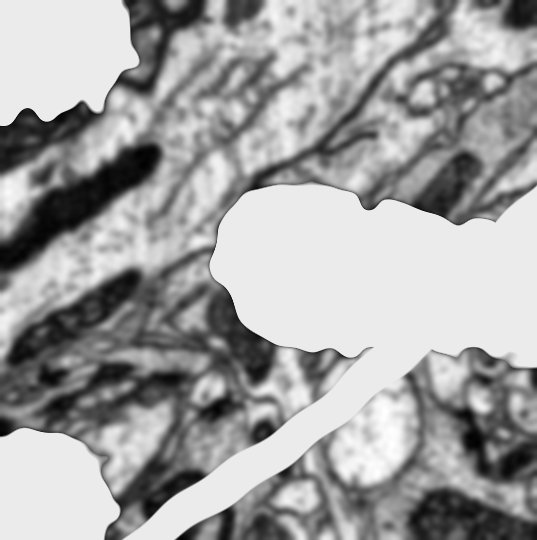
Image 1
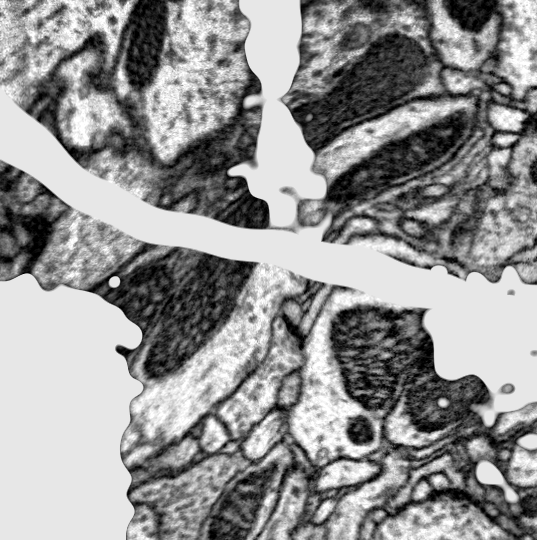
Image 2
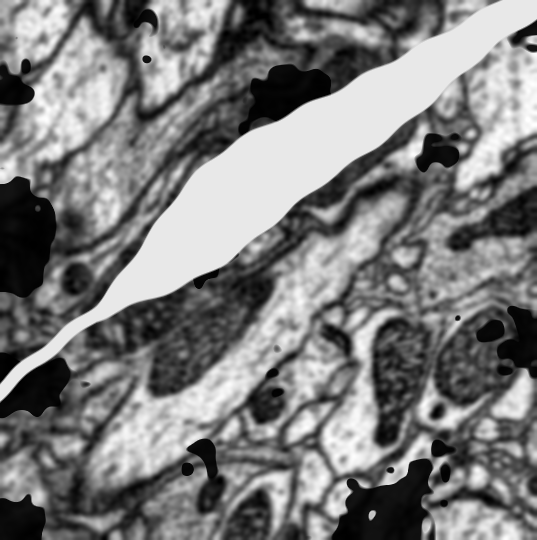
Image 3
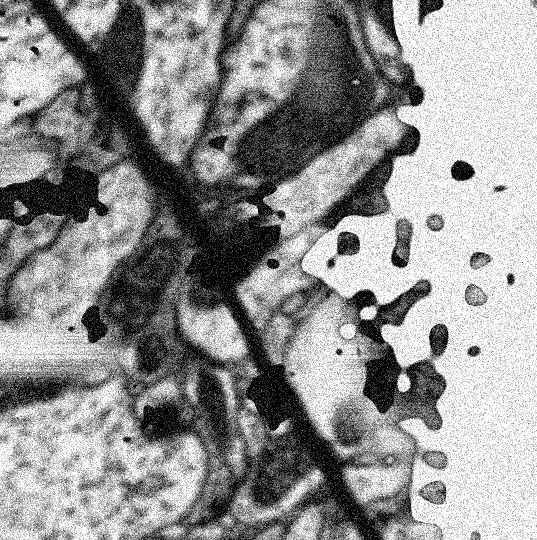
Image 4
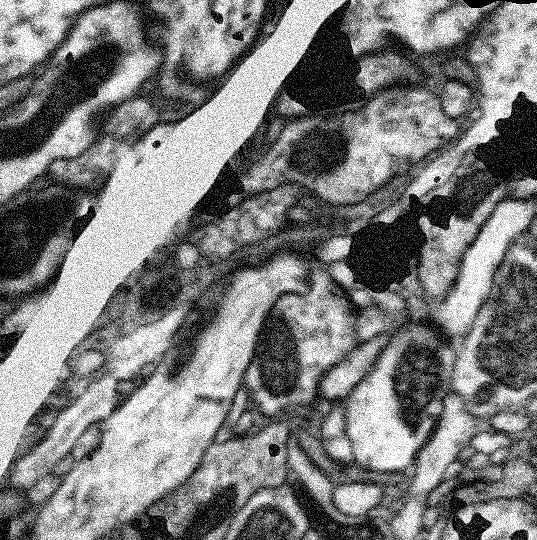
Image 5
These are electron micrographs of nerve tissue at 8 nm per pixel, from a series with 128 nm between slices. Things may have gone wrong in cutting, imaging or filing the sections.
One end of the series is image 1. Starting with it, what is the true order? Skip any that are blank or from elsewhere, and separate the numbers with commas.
1, 5, 3, 2, 4

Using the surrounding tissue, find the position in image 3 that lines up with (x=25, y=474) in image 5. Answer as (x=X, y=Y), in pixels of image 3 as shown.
(x=29, y=455)

